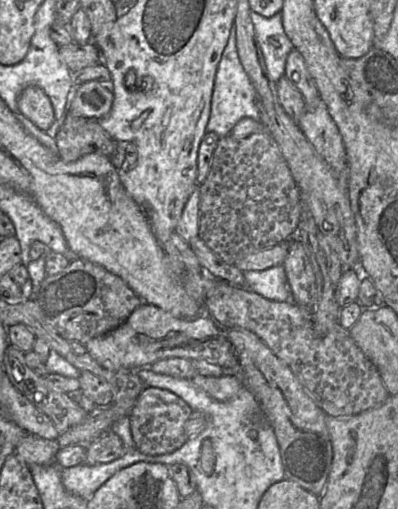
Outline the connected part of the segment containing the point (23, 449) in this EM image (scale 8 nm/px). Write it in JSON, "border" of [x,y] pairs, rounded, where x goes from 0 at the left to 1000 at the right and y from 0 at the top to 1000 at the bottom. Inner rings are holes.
{"border":[[[65,851],[40,876],[40,892],[68,916],[138,910],[148,874],[141,866],[116,864]]]}

